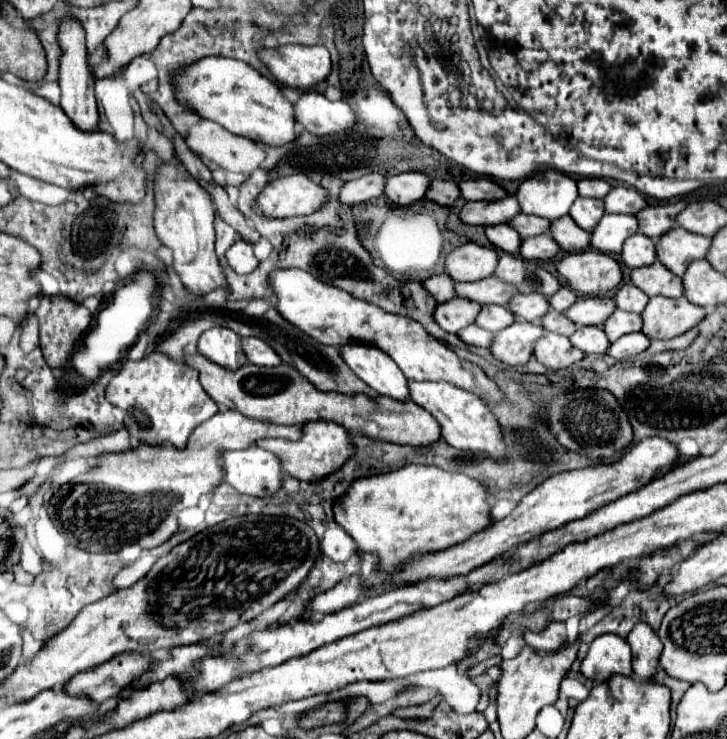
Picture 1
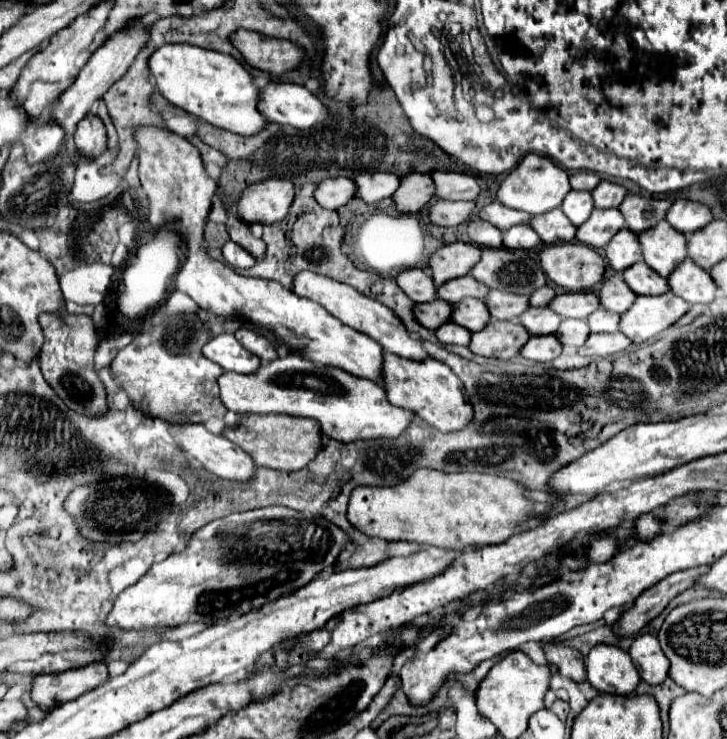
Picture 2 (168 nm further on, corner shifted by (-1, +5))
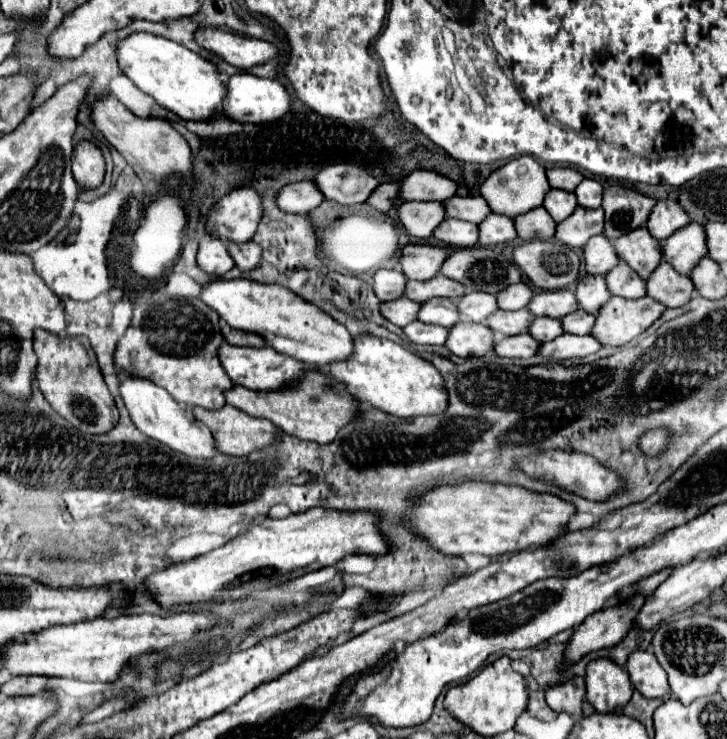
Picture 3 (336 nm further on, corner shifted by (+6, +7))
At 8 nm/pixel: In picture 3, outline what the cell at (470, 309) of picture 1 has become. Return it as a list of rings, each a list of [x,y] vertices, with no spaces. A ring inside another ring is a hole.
[[[406,296],[390,300],[390,302],[382,302],[380,304],[380,314],[392,322],[394,326],[404,328],[404,324],[410,324],[416,320],[416,312],[418,312],[418,304],[412,304],[412,300],[408,300]]]

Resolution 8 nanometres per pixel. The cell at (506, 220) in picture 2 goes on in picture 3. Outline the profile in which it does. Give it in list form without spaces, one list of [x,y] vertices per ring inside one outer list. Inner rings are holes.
[[[454,196],[444,202],[446,216],[448,218],[458,218],[458,220],[468,220],[474,224],[480,224],[484,216],[488,216],[490,208],[482,196]]]

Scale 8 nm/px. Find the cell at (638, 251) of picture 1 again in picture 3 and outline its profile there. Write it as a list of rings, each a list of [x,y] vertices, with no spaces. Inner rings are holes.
[[[602,234],[592,236],[592,240],[588,240],[588,244],[584,246],[584,264],[588,274],[604,276],[606,272],[610,272],[618,264],[618,256],[612,248],[612,242]]]

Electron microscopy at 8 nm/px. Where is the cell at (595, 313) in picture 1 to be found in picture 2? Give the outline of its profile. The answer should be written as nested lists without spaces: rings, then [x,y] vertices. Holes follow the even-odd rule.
[[[593,290],[567,292],[557,296],[549,308],[561,318],[587,318],[599,308],[599,296]]]

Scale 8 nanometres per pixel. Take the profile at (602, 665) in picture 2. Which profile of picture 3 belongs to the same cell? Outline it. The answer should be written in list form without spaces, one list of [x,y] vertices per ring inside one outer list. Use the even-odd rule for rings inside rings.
[[[600,658],[588,664],[586,672],[586,700],[596,712],[622,712],[632,696],[632,684],[628,672],[608,658]]]

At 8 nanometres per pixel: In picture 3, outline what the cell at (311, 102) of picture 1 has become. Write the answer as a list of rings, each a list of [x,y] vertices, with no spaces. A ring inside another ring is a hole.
[[[238,72],[228,80],[228,92],[224,96],[222,114],[240,124],[264,124],[284,116],[290,110],[290,94],[278,80],[258,78],[248,72]]]

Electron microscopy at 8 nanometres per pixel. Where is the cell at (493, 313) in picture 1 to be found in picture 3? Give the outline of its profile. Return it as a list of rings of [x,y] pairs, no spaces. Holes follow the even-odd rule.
[[[426,300],[424,304],[420,304],[420,312],[418,318],[424,324],[436,324],[436,326],[444,326],[444,328],[452,328],[452,324],[456,324],[460,318],[460,314],[456,312],[456,306],[452,304],[452,300]]]

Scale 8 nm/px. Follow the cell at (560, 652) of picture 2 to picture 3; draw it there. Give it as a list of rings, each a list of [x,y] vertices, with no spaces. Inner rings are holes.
[[[574,678],[574,680],[568,680],[560,686],[548,688],[546,690],[546,702],[556,714],[566,712],[566,714],[572,714],[572,716],[580,718],[582,716],[584,694],[586,694],[584,678]]]

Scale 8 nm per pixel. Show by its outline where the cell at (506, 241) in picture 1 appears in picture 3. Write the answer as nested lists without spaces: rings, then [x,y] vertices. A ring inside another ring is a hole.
[[[446,218],[440,222],[440,226],[434,230],[434,240],[438,240],[444,246],[450,248],[470,248],[478,244],[478,226],[472,222]]]

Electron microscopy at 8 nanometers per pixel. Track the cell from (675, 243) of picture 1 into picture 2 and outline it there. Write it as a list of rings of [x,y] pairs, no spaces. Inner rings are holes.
[[[659,222],[655,228],[639,236],[643,260],[661,276],[669,276],[683,258],[687,258],[687,236],[675,230],[669,222]]]

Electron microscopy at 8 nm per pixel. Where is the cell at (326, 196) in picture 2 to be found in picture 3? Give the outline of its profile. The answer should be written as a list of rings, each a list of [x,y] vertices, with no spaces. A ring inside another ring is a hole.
[[[296,182],[296,184],[286,184],[278,192],[276,206],[282,212],[308,214],[322,200],[324,200],[324,196],[320,196],[320,192],[316,192],[316,186],[312,182]]]

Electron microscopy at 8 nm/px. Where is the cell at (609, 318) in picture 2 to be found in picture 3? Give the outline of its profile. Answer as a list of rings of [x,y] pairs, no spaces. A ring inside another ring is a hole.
[[[576,310],[576,312],[568,314],[568,316],[564,316],[562,330],[568,332],[568,334],[590,334],[590,328],[592,328],[594,320],[596,320],[594,314]]]

